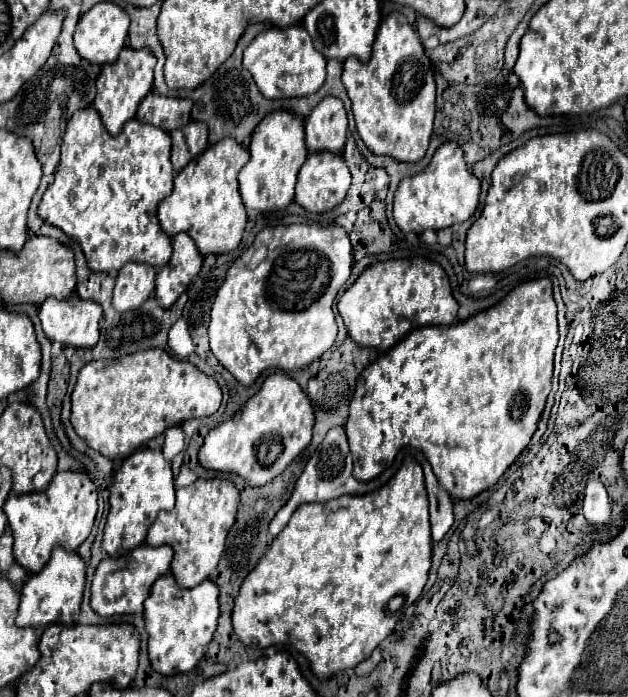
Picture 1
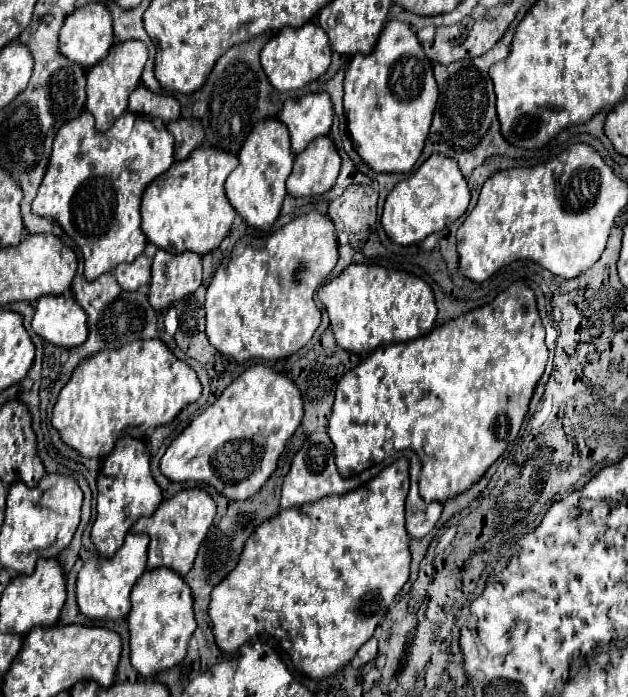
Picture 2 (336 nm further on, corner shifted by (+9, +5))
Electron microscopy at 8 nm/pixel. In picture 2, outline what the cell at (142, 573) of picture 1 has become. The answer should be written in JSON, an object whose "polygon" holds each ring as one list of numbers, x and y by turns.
{"polygon":[[128,534,124,544,112,558,94,556,90,558,76,580,76,600,78,608,88,618,104,618,104,620,120,620,130,612,130,590,134,582,146,570,146,552,150,538,146,534]]}

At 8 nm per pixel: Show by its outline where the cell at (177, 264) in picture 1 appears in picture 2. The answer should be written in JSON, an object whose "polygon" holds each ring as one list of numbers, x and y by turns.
{"polygon":[[158,250,152,264,150,304,154,310,164,310,172,302,192,294,202,284,202,258,194,252,172,256]]}

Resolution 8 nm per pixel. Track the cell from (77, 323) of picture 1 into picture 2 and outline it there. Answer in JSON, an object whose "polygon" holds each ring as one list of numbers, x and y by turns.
{"polygon":[[72,294,42,296,36,302,32,328,46,342,62,348,80,346,88,338,86,312]]}

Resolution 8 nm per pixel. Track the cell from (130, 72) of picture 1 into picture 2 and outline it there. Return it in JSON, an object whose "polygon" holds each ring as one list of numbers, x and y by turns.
{"polygon":[[128,40,128,42,114,44,110,48,110,54,100,64,88,70,86,108,96,118,96,128,100,132,108,130,118,120,118,116,122,116,128,110,128,96,140,84,140,76,142,76,146,60,148,60,146,44,140,40]]}

